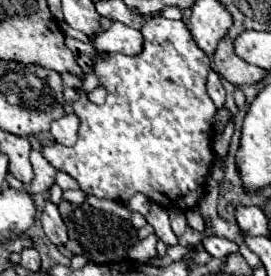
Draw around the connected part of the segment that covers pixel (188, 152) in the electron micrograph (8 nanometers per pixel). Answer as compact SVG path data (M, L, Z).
M153 16L143 24L141 34L145 36L141 54L123 56L103 52L93 58L93 72L99 78L99 86L107 90L105 102L93 104L87 92L77 88L79 98L71 104L73 112L79 118L77 142L73 146L53 142L49 146L43 146L41 154L53 168L73 176L83 192L97 198L125 202L133 194L141 192L165 210L189 210L199 204L209 170L215 162L211 142L213 118L217 110L205 92L209 58L207 54L203 54L203 50L199 50L199 46L195 46L191 32L181 20L177 22L163 16Z

